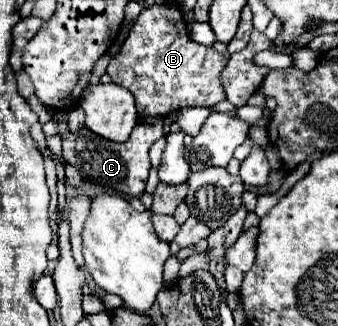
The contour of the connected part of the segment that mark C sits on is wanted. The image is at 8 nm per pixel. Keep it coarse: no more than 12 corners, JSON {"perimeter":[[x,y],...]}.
{"perimeter":[[145,117],[129,141],[89,129],[63,137],[71,163],[93,197],[139,197],[151,169],[149,147],[163,119]]}

